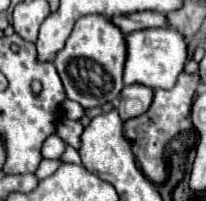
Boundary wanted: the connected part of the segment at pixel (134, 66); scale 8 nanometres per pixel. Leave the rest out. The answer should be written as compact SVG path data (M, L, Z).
M146 28L128 34L128 60L124 66L124 84L144 84L148 88L172 88L188 58L186 40L176 28Z

